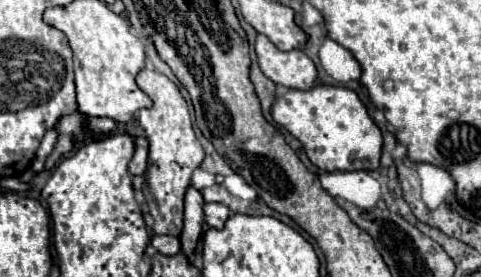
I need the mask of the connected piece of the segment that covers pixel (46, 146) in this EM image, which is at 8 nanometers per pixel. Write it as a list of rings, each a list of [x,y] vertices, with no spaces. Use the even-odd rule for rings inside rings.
[[[56,122],[56,125],[45,133],[40,147],[34,156],[31,169],[35,173],[39,173],[44,169],[45,161],[54,149],[54,145],[56,144],[56,139],[58,137],[56,127],[58,127],[58,122]]]

